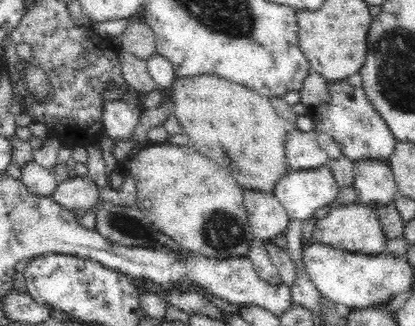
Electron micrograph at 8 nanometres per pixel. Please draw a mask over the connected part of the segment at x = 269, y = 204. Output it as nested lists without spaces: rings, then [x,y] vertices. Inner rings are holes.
[[[244,189],[243,203],[255,240],[275,239],[283,234],[291,220],[282,203],[272,193]]]

